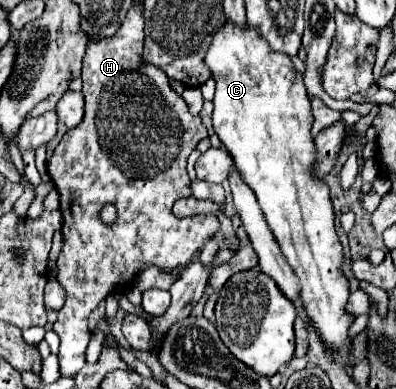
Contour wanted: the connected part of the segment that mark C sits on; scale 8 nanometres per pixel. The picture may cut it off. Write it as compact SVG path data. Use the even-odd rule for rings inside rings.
M226 21L226 25L214 35L214 41L206 53L206 65L210 67L216 79L216 95L214 95L214 115L212 125L222 145L234 159L234 165L242 177L242 181L254 191L258 203L262 205L266 223L270 225L278 245L292 267L294 275L300 281L300 301L306 309L310 327L318 333L320 341L326 349L336 355L346 369L354 369L354 353L350 337L350 325L354 323L354 315L346 311L346 301L350 297L350 281L342 273L342 243L334 225L334 211L330 201L330 189L324 179L316 177L316 157L318 149L314 137L310 133L312 127L312 111L310 97L306 95L306 87L302 75L294 69L292 61L284 53L276 53L254 33L254 29L238 29L234 23Z

